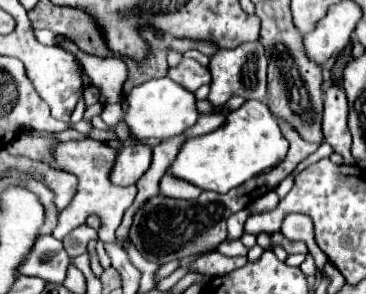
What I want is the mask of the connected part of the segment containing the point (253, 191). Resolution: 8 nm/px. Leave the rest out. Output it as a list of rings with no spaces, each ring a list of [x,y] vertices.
[[[278,120],[278,122],[280,122],[280,128],[282,128],[286,140],[290,142],[290,150],[288,150],[288,156],[278,166],[274,166],[274,170],[268,170],[266,174],[258,174],[256,178],[250,178],[248,182],[244,182],[242,186],[238,186],[226,194],[202,192],[198,196],[198,200],[174,200],[174,198],[158,194],[158,196],[146,200],[136,210],[132,226],[130,226],[130,240],[136,244],[136,248],[144,254],[146,260],[164,264],[170,260],[182,260],[188,256],[198,256],[198,254],[216,250],[216,246],[228,238],[228,232],[226,232],[228,216],[242,210],[244,206],[248,206],[256,198],[260,198],[262,194],[274,190],[294,170],[294,166],[300,160],[304,160],[308,154],[312,154],[318,148],[318,144],[310,144],[310,142],[298,138],[296,130],[292,126],[286,126],[286,122],[282,122],[282,120]]]

